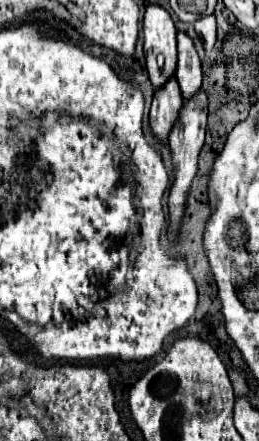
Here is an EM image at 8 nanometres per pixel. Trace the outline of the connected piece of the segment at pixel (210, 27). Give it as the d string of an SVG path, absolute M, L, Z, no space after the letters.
M206 16L206 18L198 20L198 22L194 24L194 30L196 30L196 34L202 38L204 50L210 52L212 46L214 46L214 42L216 42L216 18L214 18L214 16Z

